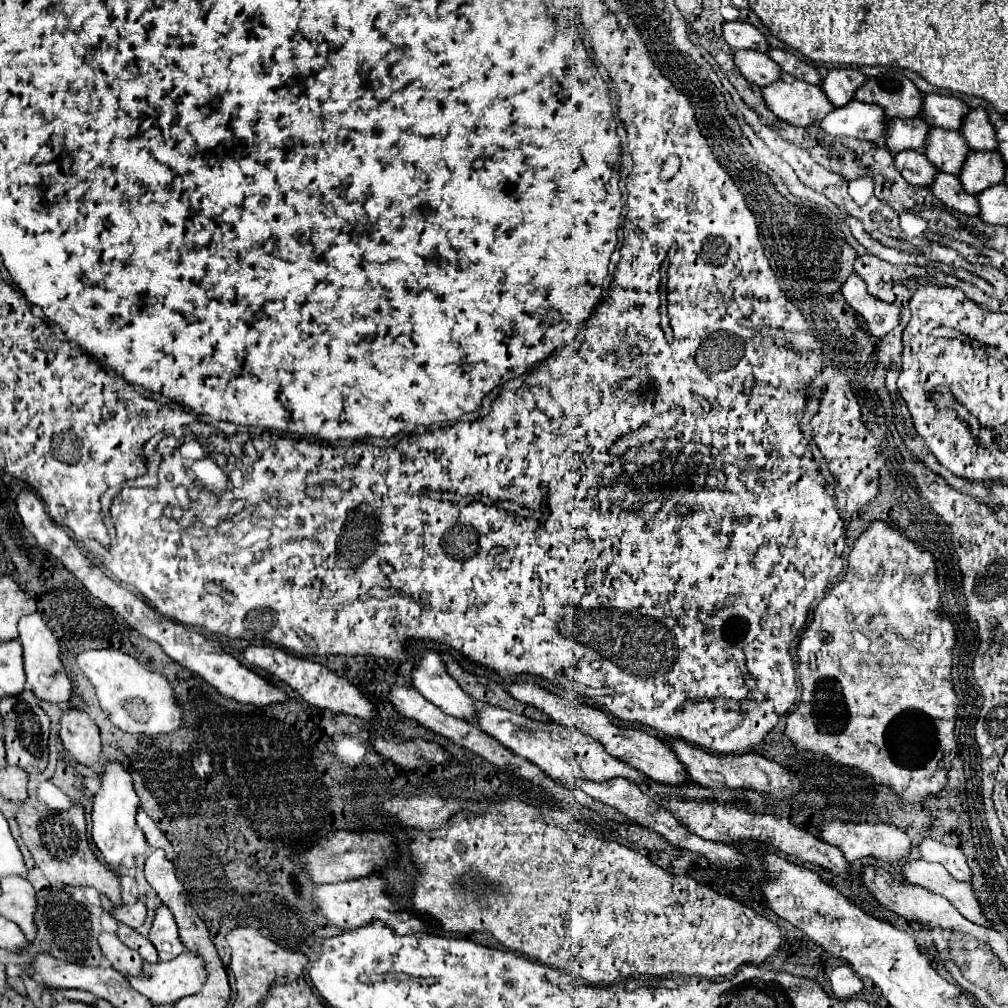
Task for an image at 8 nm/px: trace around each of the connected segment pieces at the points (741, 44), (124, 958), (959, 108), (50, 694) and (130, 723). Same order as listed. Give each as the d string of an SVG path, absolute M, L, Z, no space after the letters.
M725 21L723 23L723 39L731 49L755 49L755 51L769 51L769 45L759 29L755 29L747 21Z
M101 933L99 935L99 947L103 951L103 955L111 961L111 965L123 973L123 975L141 975L141 955L133 949L129 949L127 945L123 945L117 935L113 933Z
M925 95L921 117L931 127L959 129L961 117L965 117L969 107L951 95Z
M31 613L19 619L19 641L23 645L23 657L25 657L27 689L31 689L39 699L45 699L51 703L69 701L73 685L63 671L63 665L59 659L59 643L39 613Z
M115 649L81 651L81 657L77 657L75 661L83 675L95 687L101 709L109 715L109 721L121 731L157 735L181 727L183 713L175 705L173 689L163 675L145 669L137 659Z

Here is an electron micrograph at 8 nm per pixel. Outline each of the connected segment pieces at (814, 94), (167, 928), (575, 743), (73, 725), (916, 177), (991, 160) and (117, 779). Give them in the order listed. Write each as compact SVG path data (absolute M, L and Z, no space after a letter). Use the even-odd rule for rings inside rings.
M779 79L777 83L765 85L761 91L769 111L789 125L813 125L833 109L817 85L799 79L791 83Z
M159 905L155 909L153 925L149 931L149 941L155 945L161 961L175 959L179 953L185 951L179 941L179 933L177 933L177 925L173 921L173 915L165 905Z
M477 705L475 707L475 723L481 727L481 731L485 731L487 735L493 735L509 751L513 751L513 753L529 759L531 763L535 763L537 767L541 767L553 779L607 781L607 779L613 779L613 777L625 777L625 779L635 781L635 783L645 779L645 775L639 773L637 769L629 767L621 759L611 757L599 741L583 735L577 729L569 729L565 725L533 721L525 715L517 715L517 713L511 713L507 709L495 707L495 705L481 705L481 707Z
M67 711L61 717L61 743L69 757L81 765L97 765L101 761L101 737L97 725L83 711Z
M901 151L895 155L895 167L903 175L903 179L917 187L929 187L937 169L927 163L925 155L919 151Z
M969 151L961 173L957 175L963 189L971 195L979 195L983 189L1003 183L1005 161L997 151Z
M117 761L105 763L105 771L101 775L101 791L95 795L95 801L93 801L91 835L109 867L121 867L125 859L147 857L151 851L143 831L135 823L137 807L139 807L139 799L133 789L131 775Z

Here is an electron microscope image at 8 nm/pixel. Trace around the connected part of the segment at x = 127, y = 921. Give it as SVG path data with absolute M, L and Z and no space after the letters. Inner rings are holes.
M137 901L133 905L117 905L111 909L111 917L115 917L119 923L123 923L131 929L137 929L143 925L145 913L147 913L147 907L143 901Z

